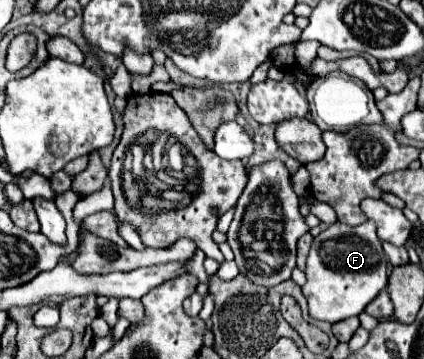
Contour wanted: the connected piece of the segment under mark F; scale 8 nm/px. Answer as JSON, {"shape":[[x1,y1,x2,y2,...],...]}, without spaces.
{"shape":[[366,221,358,227,334,223,314,237,306,263,306,283,302,285,312,319,338,323,342,319,360,315,364,307,386,287,386,283,386,255,374,223]]}

